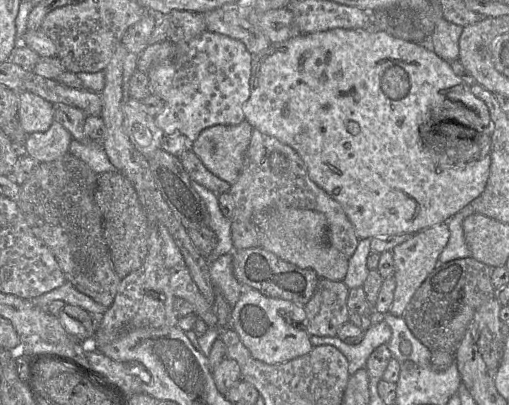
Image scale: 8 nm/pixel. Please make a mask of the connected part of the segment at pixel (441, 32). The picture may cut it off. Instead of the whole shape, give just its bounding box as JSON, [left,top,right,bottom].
[427,17,463,62]

